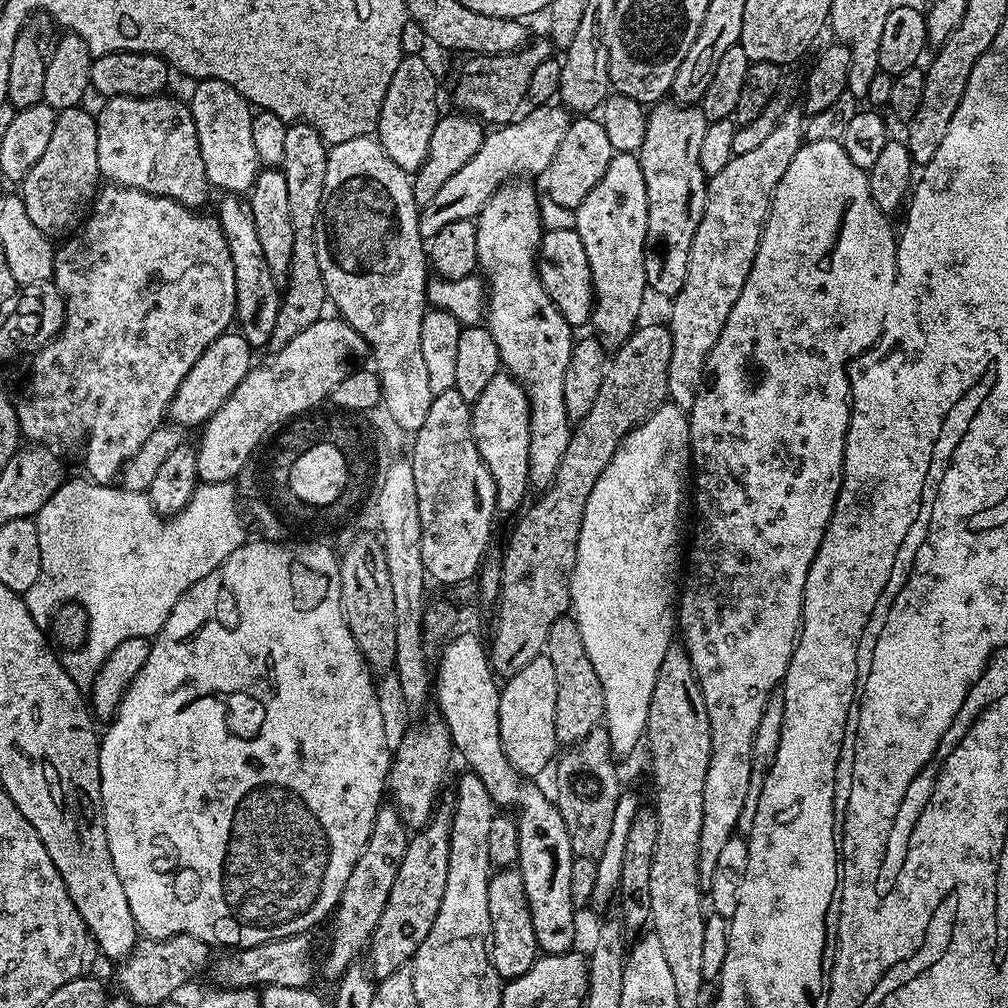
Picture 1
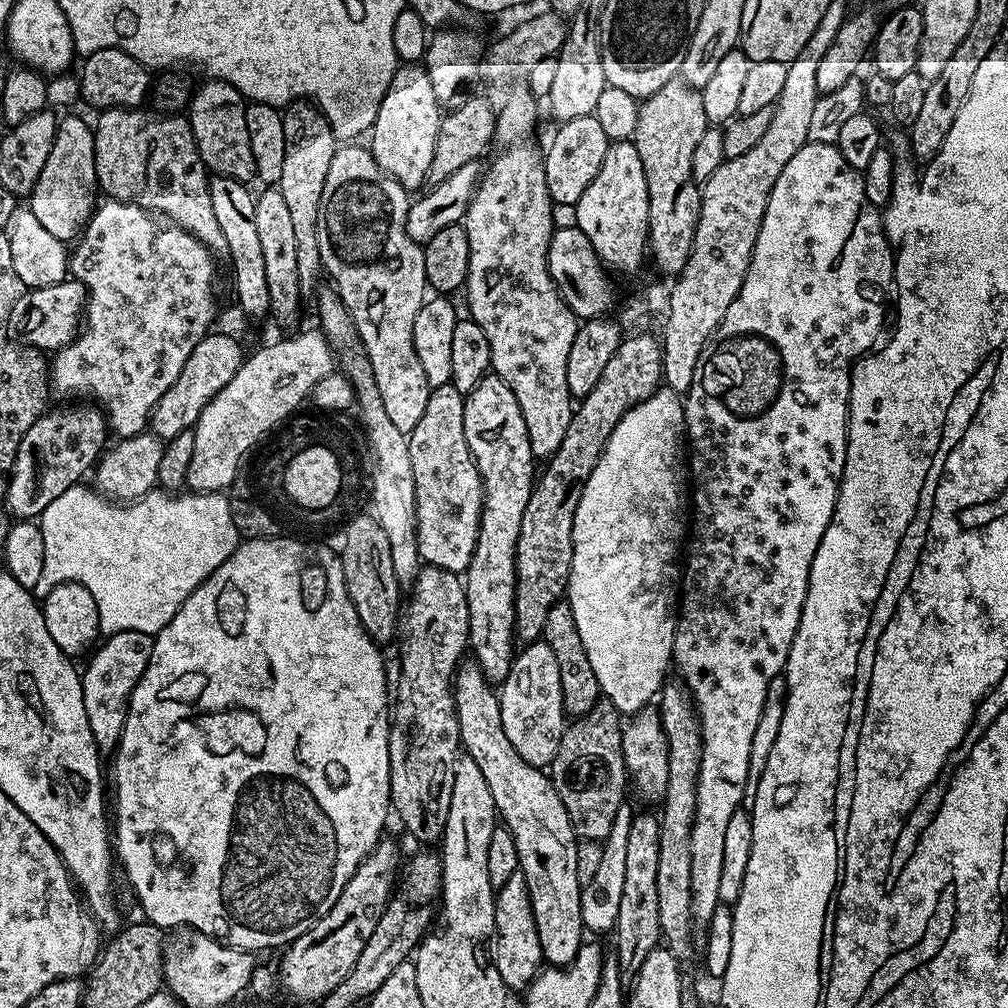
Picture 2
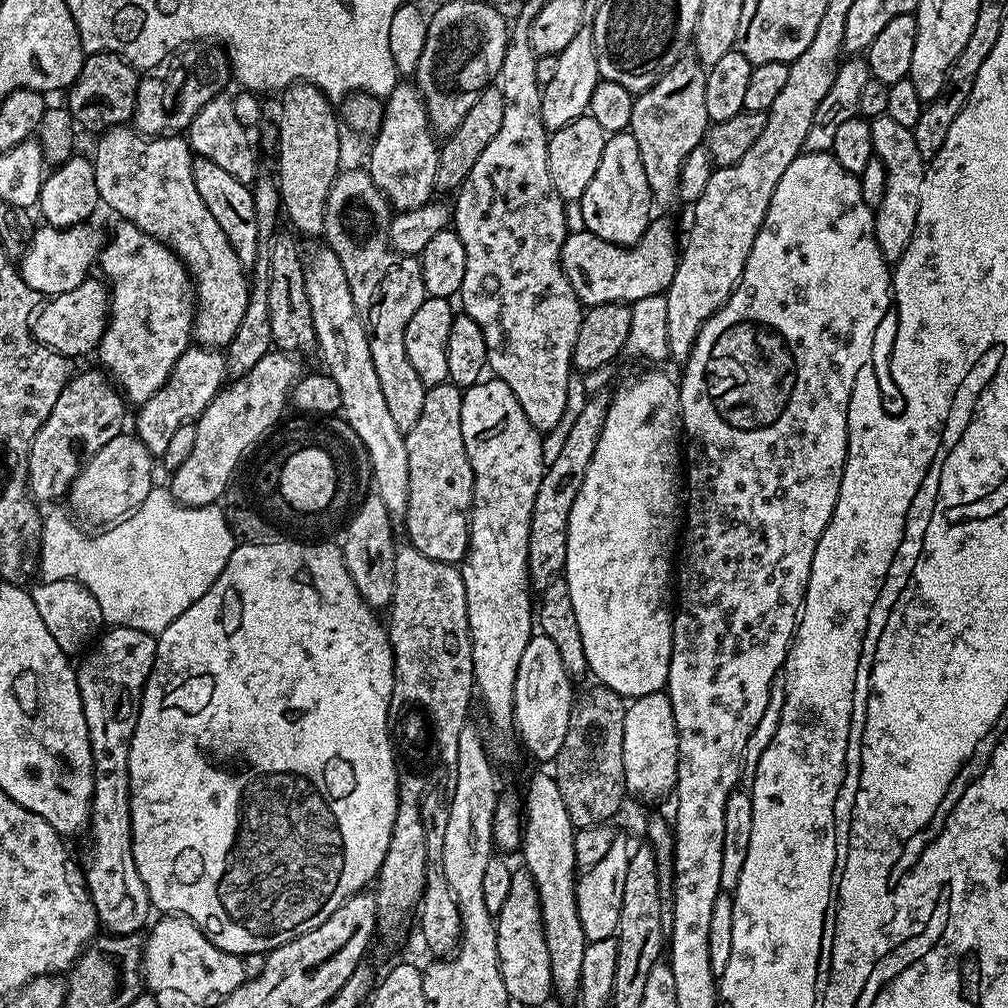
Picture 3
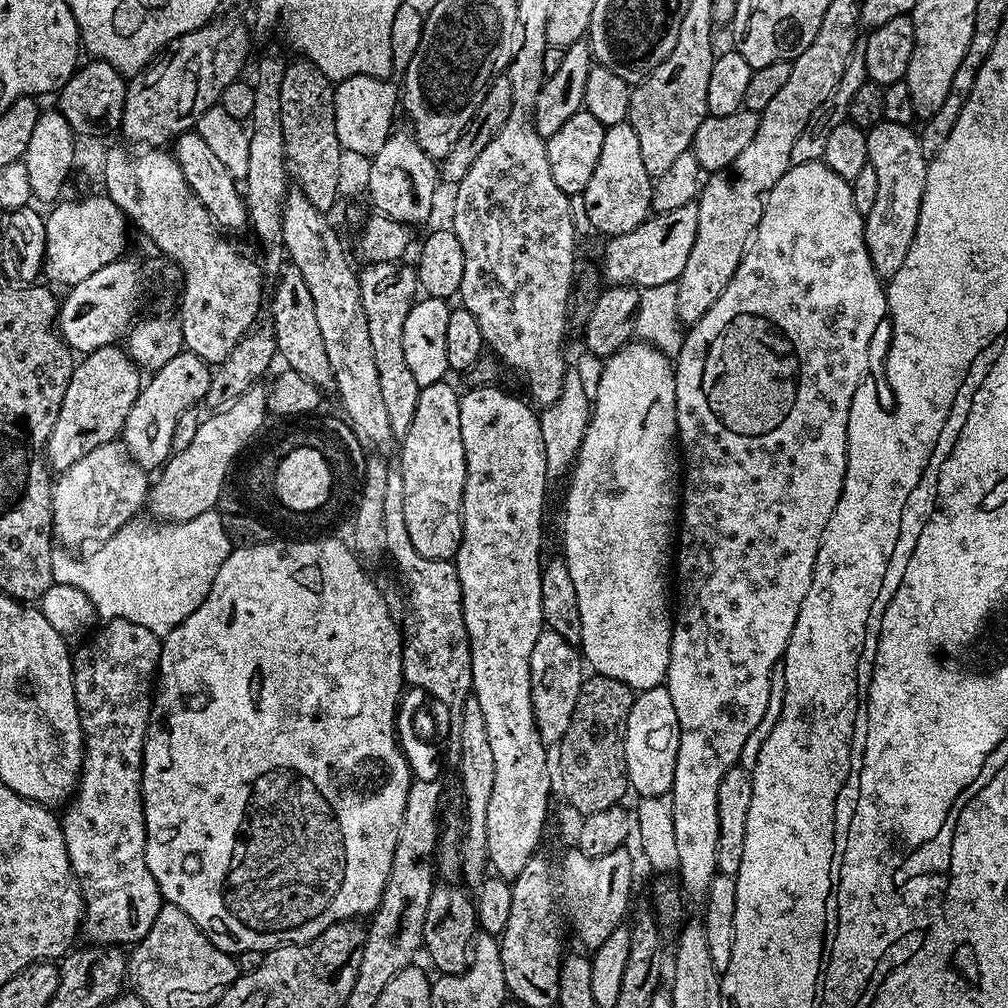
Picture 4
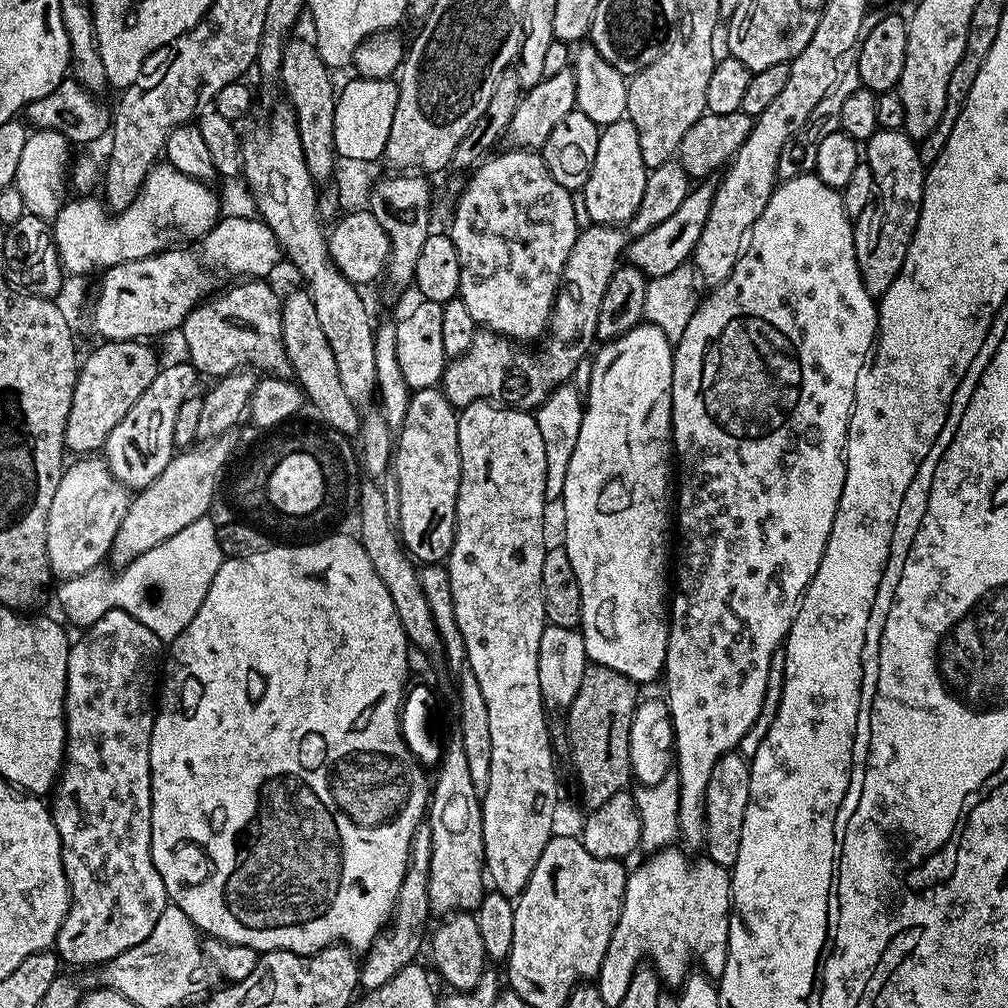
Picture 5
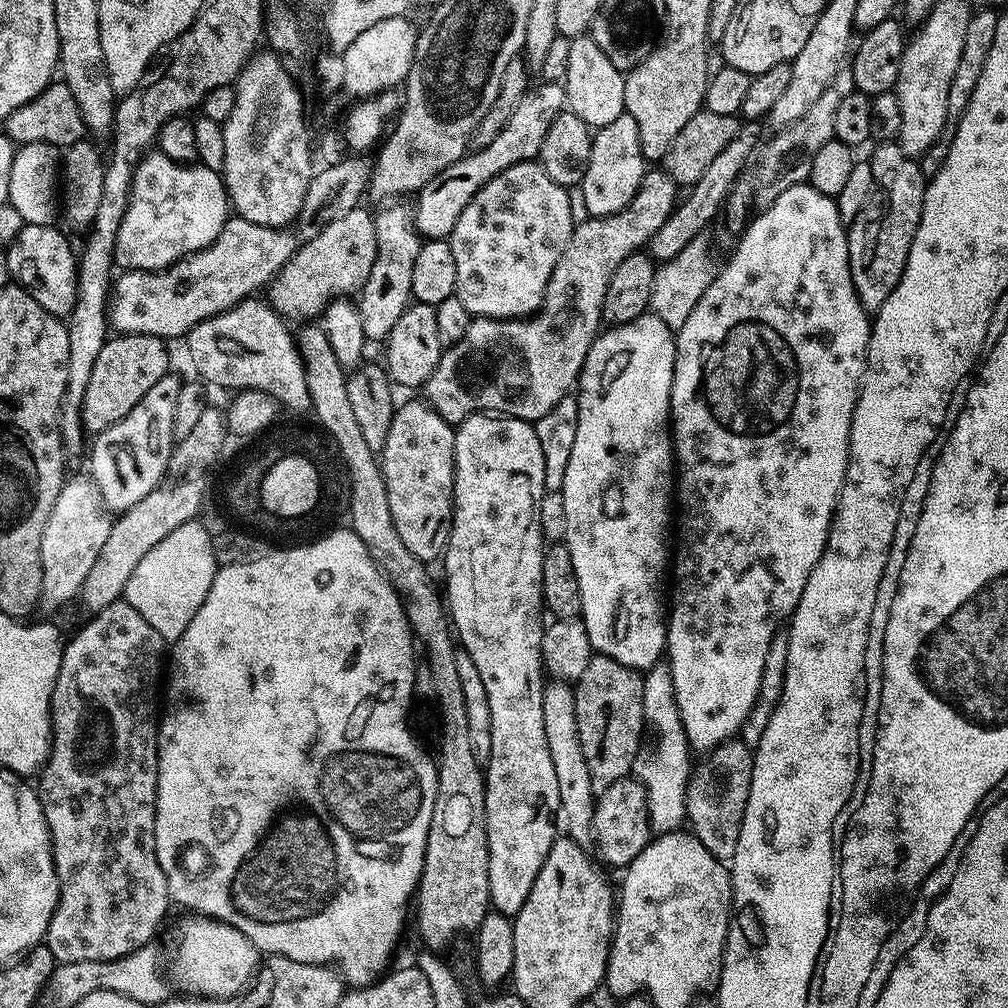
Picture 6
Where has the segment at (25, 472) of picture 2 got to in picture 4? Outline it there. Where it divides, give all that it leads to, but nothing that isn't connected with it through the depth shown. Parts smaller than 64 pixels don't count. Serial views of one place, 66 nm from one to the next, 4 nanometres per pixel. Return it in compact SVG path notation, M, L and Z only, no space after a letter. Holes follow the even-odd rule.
M123 347L99 348L81 360L84 361L81 364L79 361L70 374L70 386L66 386L58 422L54 422L48 439L46 459L57 473L74 466L78 458L86 458L97 446L113 443L123 433L130 406L134 406L142 387L141 369Z

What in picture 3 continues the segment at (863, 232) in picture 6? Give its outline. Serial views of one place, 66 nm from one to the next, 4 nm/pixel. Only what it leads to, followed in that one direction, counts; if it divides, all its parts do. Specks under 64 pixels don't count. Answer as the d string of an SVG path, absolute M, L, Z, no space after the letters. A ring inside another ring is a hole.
M888 115L875 117L872 126L872 151L875 159L886 166L886 194L882 194L882 202L874 210L876 218L876 241L878 250L884 259L895 262L902 258L910 238L914 234L914 226L918 218L918 202L922 194L926 158L918 154L918 145L914 142L911 128L901 126Z

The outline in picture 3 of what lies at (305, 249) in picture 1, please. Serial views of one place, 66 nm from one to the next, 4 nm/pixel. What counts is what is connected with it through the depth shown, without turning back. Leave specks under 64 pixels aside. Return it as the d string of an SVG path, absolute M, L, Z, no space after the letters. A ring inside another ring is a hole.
M297 82L279 93L280 125L276 128L276 148L280 151L280 202L285 217L292 219L294 227L306 235L319 235L324 230L324 215L326 214L327 196L337 176L342 169L339 162L339 128L342 125L338 119L337 109L321 88L313 84Z

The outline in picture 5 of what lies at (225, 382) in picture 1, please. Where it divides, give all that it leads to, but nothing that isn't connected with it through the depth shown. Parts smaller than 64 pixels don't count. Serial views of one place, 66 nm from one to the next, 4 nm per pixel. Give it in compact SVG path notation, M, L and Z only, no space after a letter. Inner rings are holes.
M191 363L184 364L168 364L159 369L154 378L154 382L150 382L150 386L146 386L146 390L142 394L142 398L138 398L138 402L134 402L134 406L130 406L130 414L126 414L126 418L122 418L122 422L118 422L118 426L114 426L114 430L110 430L110 434L106 438L102 449L102 459L107 464L108 469L112 472L112 476L123 484L129 490L139 490L150 486L150 482L154 482L154 478L158 478L158 474L162 474L162 470L166 470L166 466L172 461L176 443L174 442L174 418L178 418L178 406L182 406L182 402L187 396L193 395L192 388L198 381L198 373Z

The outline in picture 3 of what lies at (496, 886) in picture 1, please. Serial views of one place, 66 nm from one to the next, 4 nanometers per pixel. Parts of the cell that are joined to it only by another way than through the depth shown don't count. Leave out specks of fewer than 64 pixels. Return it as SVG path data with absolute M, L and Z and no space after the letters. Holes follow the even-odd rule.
M513 871L510 878L510 894L494 919L500 973L509 1001L516 1003L517 1000L520 1004L544 1004L548 999L553 999L550 950L546 950L538 894L532 875L528 871Z

